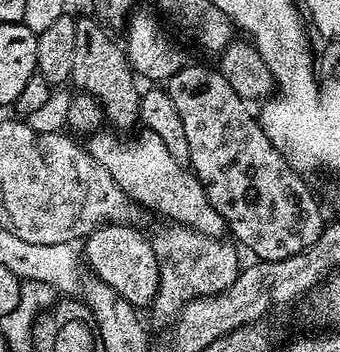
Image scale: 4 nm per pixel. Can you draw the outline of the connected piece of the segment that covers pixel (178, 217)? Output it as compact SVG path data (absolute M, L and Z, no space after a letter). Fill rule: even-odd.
M112 130L93 132L91 136L87 137L86 147L89 154L106 168L107 173L110 174L111 178L114 178L114 182L128 195L132 202L139 204L141 209L148 211L149 208L150 211L165 216L165 221L185 224L186 227L198 230L207 236L223 237L226 232L226 225L222 214L218 214L218 210L214 210L214 206L204 189L204 183L196 176L196 173L189 170L185 165L174 162L170 150L166 150L166 146L162 146L162 138L158 138L158 134L140 130L132 135L136 134L137 136L132 136L129 140L123 140L120 137L123 135Z

